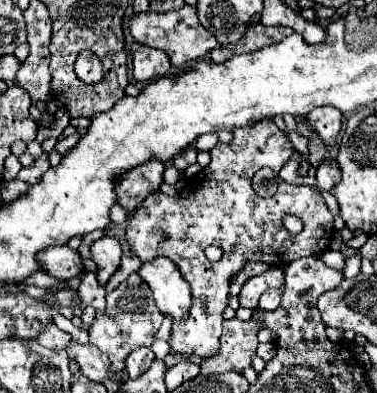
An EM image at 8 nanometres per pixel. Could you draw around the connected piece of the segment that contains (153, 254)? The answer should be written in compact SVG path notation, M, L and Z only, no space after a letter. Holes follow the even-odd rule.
M261 120L261 124L249 128L237 128L237 132L231 134L233 140L229 144L219 142L211 150L211 164L189 178L177 196L153 192L127 224L125 238L137 258L141 262L155 260L157 256L169 258L193 290L189 318L173 326L169 338L171 354L197 354L209 358L219 350L221 314L227 308L229 284L233 274L247 262L273 260L273 266L285 268L297 258L321 256L333 238L333 214L315 188L279 180L279 190L273 198L261 198L251 188L251 178L261 166L269 166L277 172L277 168L293 156L289 138L271 120ZM285 214L303 220L303 230L299 234L287 232L283 226ZM209 244L223 248L223 258L219 262L209 262L205 258L205 248Z

